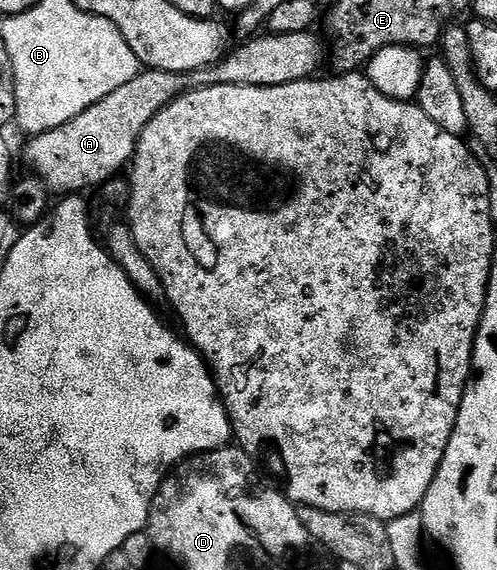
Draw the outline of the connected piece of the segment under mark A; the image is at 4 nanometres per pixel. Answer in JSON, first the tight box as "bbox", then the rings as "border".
{"bbox":[26,30,328,194],"border":[[[311,30],[309,32],[301,32],[300,34],[276,34],[275,32],[270,32],[269,34],[259,34],[253,38],[247,39],[242,42],[242,45],[238,49],[231,51],[229,54],[222,57],[215,64],[209,64],[203,68],[197,68],[191,72],[160,72],[157,70],[142,70],[136,78],[132,78],[132,82],[128,82],[124,86],[120,86],[120,90],[112,90],[112,94],[108,94],[108,98],[100,98],[100,102],[93,104],[88,110],[84,110],[84,114],[80,114],[76,118],[72,118],[68,122],[64,122],[64,126],[59,128],[50,128],[46,132],[38,132],[37,134],[31,135],[30,140],[26,144],[26,160],[31,164],[33,175],[37,176],[38,179],[45,182],[46,185],[50,187],[51,193],[58,194],[82,194],[85,193],[85,188],[94,188],[99,184],[99,186],[105,185],[107,182],[115,179],[119,175],[118,172],[127,167],[134,159],[134,151],[138,149],[138,139],[140,134],[144,130],[144,126],[148,126],[148,122],[152,122],[152,118],[156,118],[156,114],[160,109],[165,108],[171,100],[175,100],[177,96],[181,96],[184,92],[189,92],[192,88],[207,88],[208,86],[284,86],[285,84],[291,84],[292,82],[300,82],[301,80],[309,80],[311,78],[317,77],[318,72],[328,60],[328,48],[324,43],[323,37],[321,35],[317,36],[317,31]]]}

